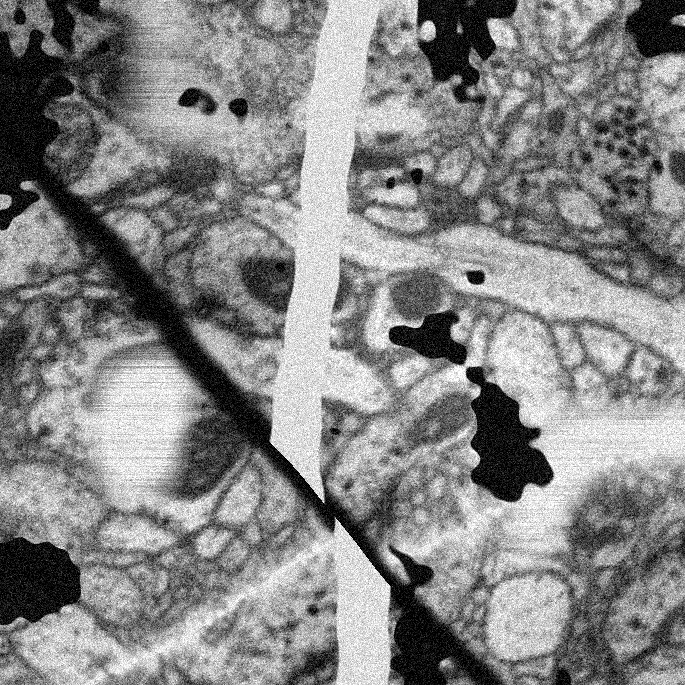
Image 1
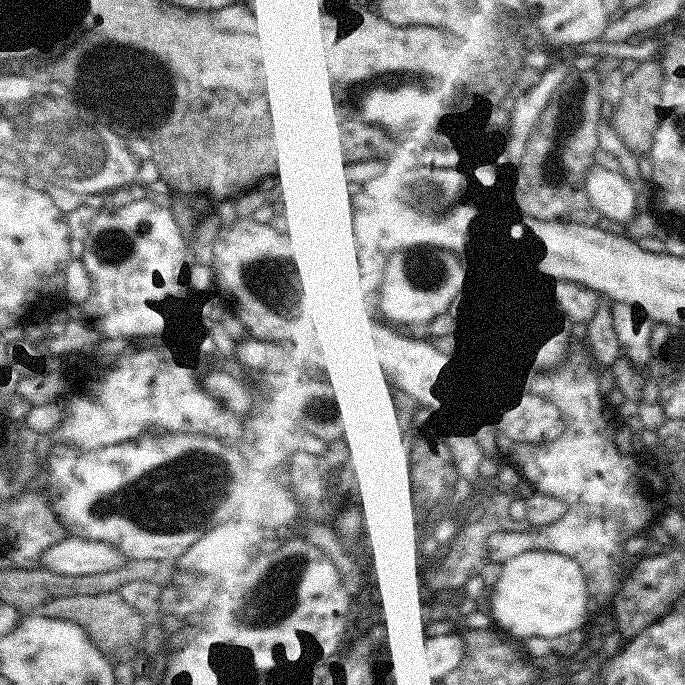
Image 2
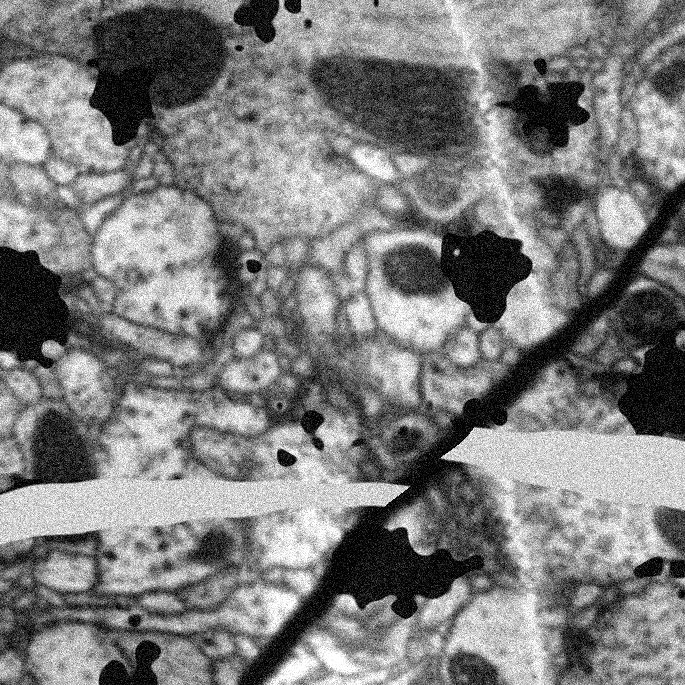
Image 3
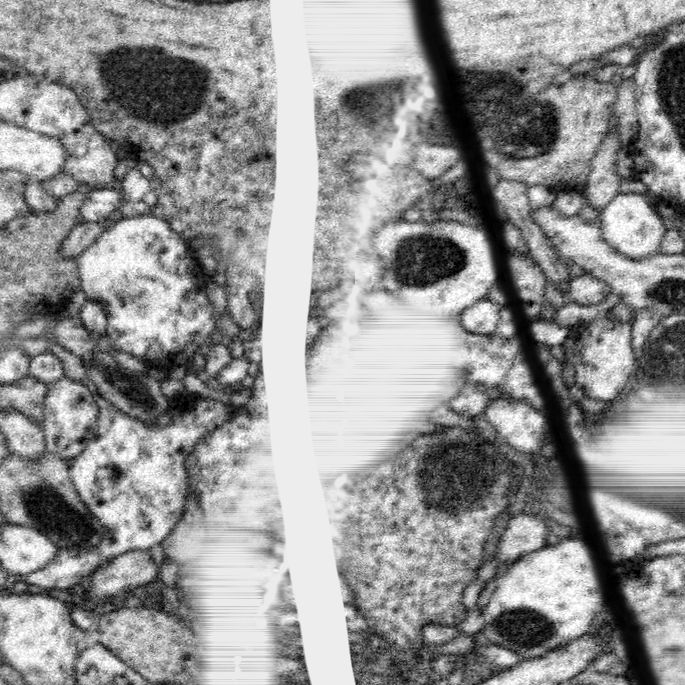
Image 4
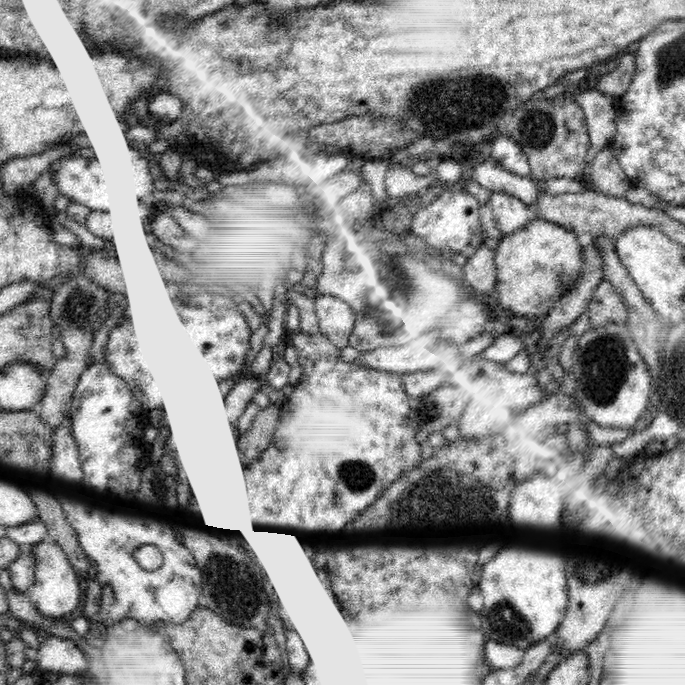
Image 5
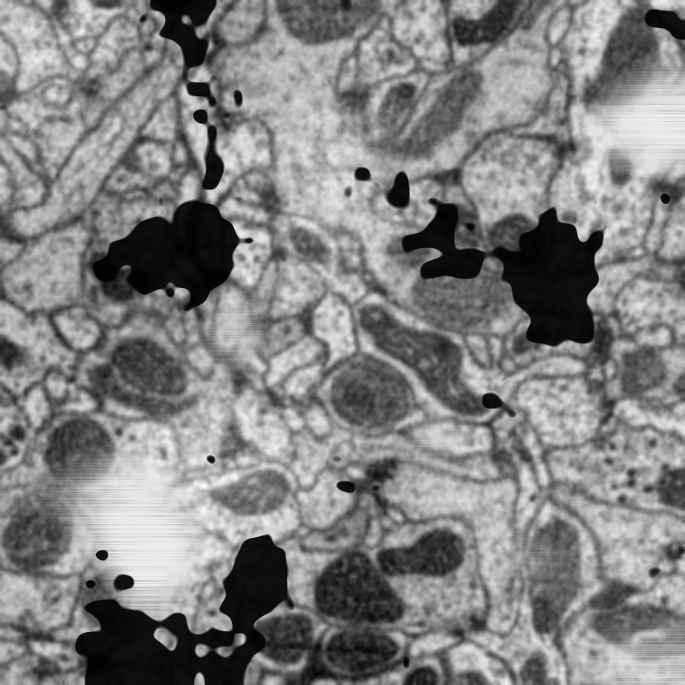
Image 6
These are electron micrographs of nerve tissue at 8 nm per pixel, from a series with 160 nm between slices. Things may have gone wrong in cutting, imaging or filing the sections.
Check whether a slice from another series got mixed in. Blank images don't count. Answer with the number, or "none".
6

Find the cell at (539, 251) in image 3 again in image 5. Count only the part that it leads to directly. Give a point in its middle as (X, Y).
(511, 214)

